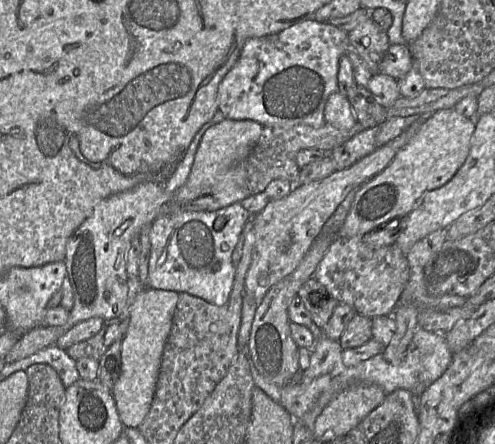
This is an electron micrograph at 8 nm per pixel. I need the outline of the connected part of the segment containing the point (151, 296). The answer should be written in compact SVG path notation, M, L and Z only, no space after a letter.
M145 287L131 307L130 323L121 345L121 374L111 390L125 428L138 428L150 410L178 295L178 292L171 290Z

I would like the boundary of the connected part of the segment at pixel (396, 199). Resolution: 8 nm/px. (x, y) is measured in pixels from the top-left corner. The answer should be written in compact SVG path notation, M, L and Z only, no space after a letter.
M454 108L440 110L426 116L418 132L397 152L392 162L377 176L359 187L338 237L362 237L384 224L406 217L425 193L445 185L461 168L469 154L475 128L475 118L467 118Z

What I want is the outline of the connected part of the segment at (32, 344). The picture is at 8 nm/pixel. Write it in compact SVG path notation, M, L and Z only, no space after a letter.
M225 119L206 131L196 152L190 174L185 184L178 189L167 191L163 182L145 182L98 203L93 213L77 228L66 244L67 276L71 281L74 294L74 306L67 322L61 326L40 326L28 331L13 346L6 360L17 361L55 345L61 336L84 320L98 317L106 321L119 316L128 298L127 254L133 237L139 234L142 228L151 225L163 212L215 211L233 203L240 203L249 197L251 193L242 163L258 142L262 131L263 126L252 120Z

